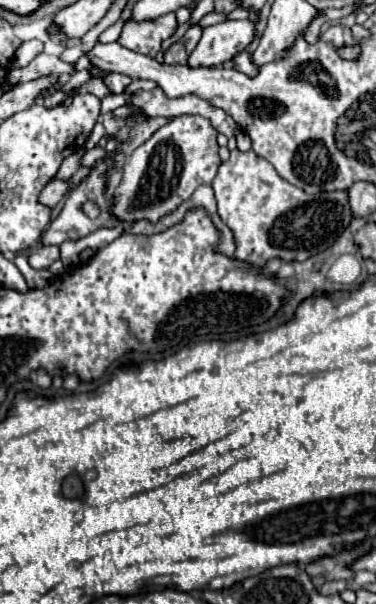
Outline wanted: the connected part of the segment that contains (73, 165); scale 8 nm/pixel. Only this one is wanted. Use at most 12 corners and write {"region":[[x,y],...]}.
{"region":[[79,152],[61,164],[57,178],[69,180],[81,168]]}

